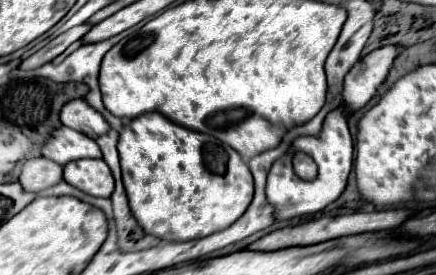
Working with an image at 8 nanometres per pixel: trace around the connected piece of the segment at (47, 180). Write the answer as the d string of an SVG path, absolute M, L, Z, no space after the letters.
M32 158L26 160L20 174L20 184L28 192L40 192L50 188L62 180L62 166L48 158Z

